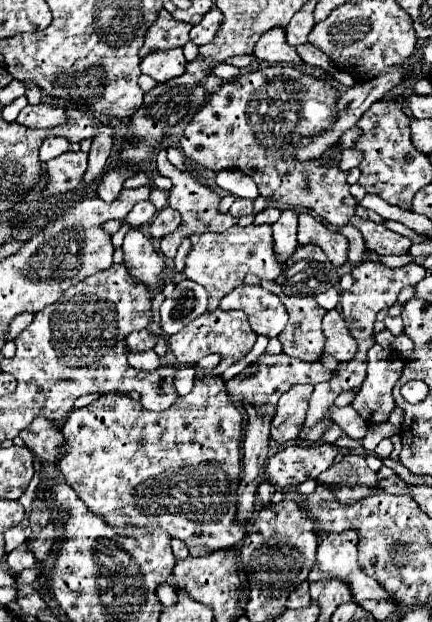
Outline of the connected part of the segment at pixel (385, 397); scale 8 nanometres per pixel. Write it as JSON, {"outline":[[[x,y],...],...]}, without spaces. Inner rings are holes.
{"outline":[[[372,345],[368,349],[368,373],[362,383],[360,393],[356,395],[352,407],[360,413],[366,423],[382,423],[388,421],[388,415],[394,409],[392,387],[400,379],[404,361],[394,351],[394,361],[390,361],[392,353],[382,349],[380,345]]]}

